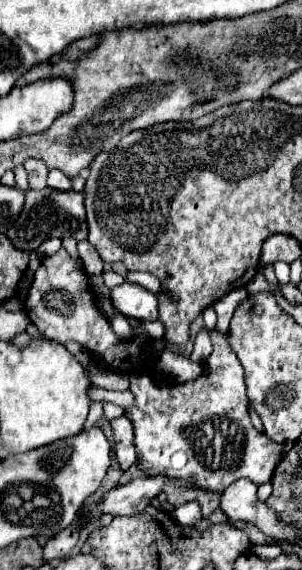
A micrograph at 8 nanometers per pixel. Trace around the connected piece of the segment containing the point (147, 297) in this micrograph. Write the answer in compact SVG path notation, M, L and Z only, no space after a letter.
M122 283L110 291L110 301L116 311L124 317L134 317L140 321L158 319L158 299L154 293L146 291L140 285Z

